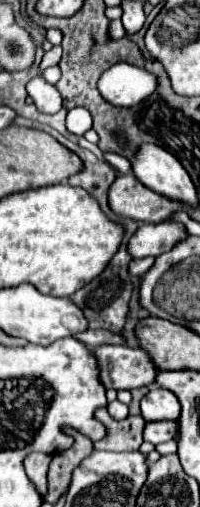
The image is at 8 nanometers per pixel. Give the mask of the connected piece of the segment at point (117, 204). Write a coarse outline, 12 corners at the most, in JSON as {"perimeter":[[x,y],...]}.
{"perimeter":[[122,174],[108,190],[114,214],[150,224],[182,208]]}

